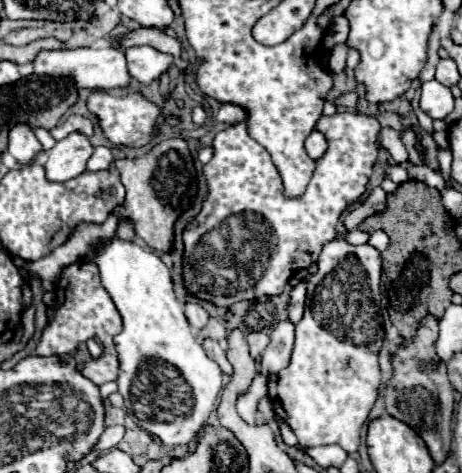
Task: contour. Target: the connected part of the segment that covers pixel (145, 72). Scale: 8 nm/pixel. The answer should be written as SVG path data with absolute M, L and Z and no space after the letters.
M146 45L130 47L124 51L124 55L126 55L128 73L132 75L132 79L140 83L150 83L158 79L158 75L162 75L168 69L168 65L173 63L170 55L160 53L154 47L146 47Z

